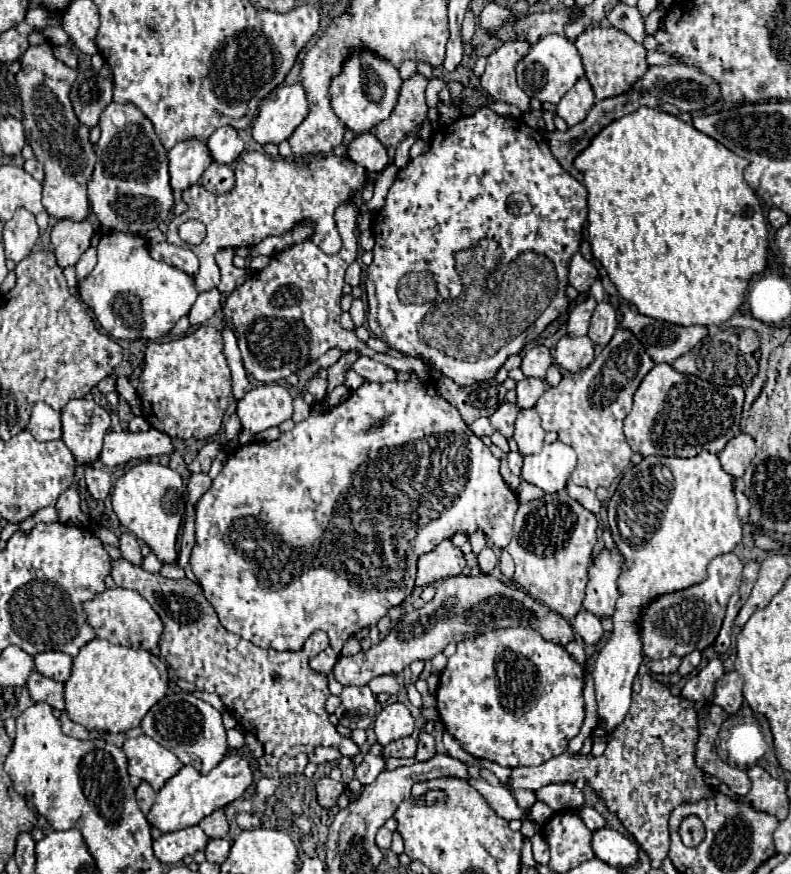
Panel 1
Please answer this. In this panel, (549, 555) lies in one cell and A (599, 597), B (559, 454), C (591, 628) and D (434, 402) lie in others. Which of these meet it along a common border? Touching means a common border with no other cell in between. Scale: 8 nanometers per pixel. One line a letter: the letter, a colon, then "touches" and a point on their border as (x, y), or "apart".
A: touches (587, 582)
B: touches (554, 492)
C: touches (575, 615)
D: touches (512, 525)

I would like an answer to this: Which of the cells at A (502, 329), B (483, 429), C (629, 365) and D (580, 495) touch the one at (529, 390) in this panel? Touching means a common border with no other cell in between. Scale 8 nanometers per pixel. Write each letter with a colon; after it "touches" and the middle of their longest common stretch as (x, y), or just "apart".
A: apart
B: apart
C: touches (539, 397)
D: apart

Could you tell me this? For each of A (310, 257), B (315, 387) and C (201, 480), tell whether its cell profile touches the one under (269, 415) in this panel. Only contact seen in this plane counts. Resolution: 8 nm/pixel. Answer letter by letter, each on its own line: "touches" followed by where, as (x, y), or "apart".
A: touches (270, 382)
B: apart
C: apart

